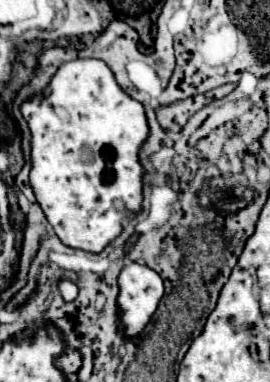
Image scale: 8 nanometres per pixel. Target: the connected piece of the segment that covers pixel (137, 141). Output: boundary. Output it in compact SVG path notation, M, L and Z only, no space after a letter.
M75 59L63 63L51 77L49 85L21 105L21 113L31 131L33 167L29 179L47 221L67 247L100 253L121 234L121 219L127 213L137 213L141 209L143 169L137 153L149 133L143 105L117 85L113 73L103 61Z

